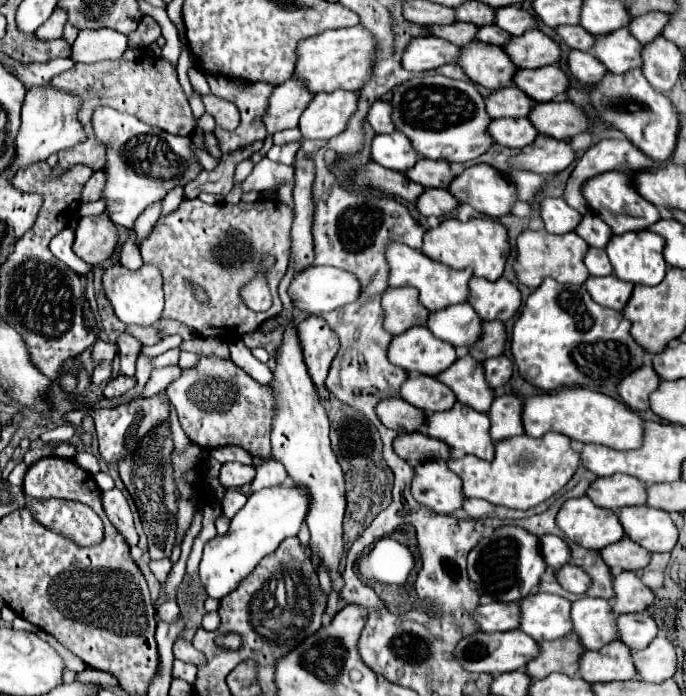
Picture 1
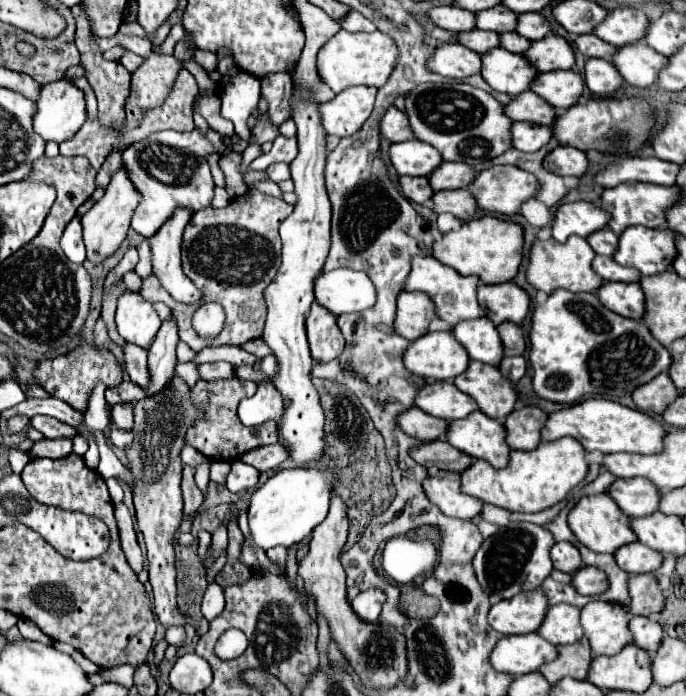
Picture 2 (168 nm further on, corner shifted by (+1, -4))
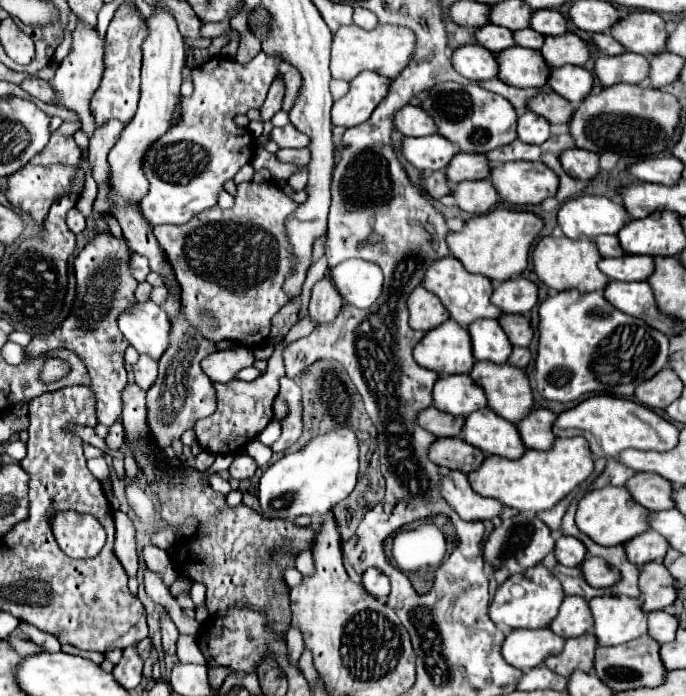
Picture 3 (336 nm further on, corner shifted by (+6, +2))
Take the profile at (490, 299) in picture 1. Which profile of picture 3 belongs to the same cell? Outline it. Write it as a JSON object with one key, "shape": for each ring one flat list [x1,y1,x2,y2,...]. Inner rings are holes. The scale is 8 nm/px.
{"shape":[[511,278,495,286,491,302,505,314,527,314,539,300,539,288,527,278]]}

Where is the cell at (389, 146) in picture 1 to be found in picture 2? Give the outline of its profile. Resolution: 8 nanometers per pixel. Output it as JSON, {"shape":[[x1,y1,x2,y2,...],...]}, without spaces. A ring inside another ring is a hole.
{"shape":[[406,140,392,144,388,150,394,170,402,176,426,176,442,164,440,154,434,146,420,140]]}

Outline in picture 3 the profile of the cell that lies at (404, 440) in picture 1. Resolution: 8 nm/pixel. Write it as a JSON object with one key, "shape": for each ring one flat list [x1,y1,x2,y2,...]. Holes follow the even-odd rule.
{"shape":[[441,438,435,440,435,444,431,446,429,458,443,468,461,470,463,474,469,474,483,464,485,454,475,446,469,446,461,438]]}

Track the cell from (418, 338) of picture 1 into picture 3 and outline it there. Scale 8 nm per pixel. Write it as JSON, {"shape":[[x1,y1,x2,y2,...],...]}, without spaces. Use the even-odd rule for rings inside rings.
{"shape":[[451,318,429,330,415,346,413,356,419,366,429,368,439,376,467,374,475,364,467,328,459,326]]}

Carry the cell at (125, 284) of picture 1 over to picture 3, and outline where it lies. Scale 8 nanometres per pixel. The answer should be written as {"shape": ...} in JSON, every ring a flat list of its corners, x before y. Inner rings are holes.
{"shape":[[139,302,127,314,121,314,119,330,139,354,147,354,153,360,159,360,169,348,171,322,165,310,153,302]]}

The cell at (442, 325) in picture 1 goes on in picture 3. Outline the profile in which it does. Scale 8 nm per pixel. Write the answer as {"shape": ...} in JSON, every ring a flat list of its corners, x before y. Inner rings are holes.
{"shape":[[475,320,469,326,469,334,473,340,475,360,485,360,493,364,505,364,509,360,513,346,497,320]]}

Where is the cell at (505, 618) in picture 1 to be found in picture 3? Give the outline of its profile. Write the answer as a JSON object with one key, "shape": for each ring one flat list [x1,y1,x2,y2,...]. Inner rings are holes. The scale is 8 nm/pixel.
{"shape":[[537,564,533,566,533,570,525,570,525,574,509,576,497,588,489,616,495,624,505,624,509,628,547,628,549,622,553,622,553,618,557,616,563,598,565,594,557,576,543,564]]}

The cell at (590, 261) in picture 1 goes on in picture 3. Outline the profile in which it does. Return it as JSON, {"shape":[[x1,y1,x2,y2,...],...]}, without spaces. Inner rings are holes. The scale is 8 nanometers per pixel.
{"shape":[[625,254,623,258,603,258,599,262,599,268,603,274,607,274,611,280,621,282,635,282,635,280,647,280,653,270,653,258,647,254]]}

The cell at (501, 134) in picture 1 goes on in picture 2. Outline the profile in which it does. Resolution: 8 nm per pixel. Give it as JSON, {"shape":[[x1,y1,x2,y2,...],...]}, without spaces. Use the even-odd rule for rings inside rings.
{"shape":[[514,122,510,126,512,146,522,152,536,152,552,138,550,126,538,126,530,122]]}

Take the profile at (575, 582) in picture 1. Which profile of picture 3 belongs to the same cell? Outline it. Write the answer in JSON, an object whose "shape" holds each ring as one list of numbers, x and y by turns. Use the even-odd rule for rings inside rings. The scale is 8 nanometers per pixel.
{"shape":[[589,556,581,564,581,570,583,570,585,580,595,588,611,588,613,584,617,584,621,580,621,574,617,574,617,568,609,566,603,558]]}

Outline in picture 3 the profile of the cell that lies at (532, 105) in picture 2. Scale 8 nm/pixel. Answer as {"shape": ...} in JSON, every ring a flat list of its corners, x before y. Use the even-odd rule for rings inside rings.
{"shape":[[539,92,535,98,529,100,529,108,547,118,551,124,569,124,569,118,573,116,573,110,575,106,569,104,569,100,561,98,559,94,545,94,545,92]]}

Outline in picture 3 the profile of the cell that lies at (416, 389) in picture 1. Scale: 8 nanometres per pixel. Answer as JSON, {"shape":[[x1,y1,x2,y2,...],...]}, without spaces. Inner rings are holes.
{"shape":[[455,374,455,376,439,376,435,388,433,388,433,406,441,412,453,414,453,416,469,416,473,410,481,410,487,406,485,392,469,374]]}

